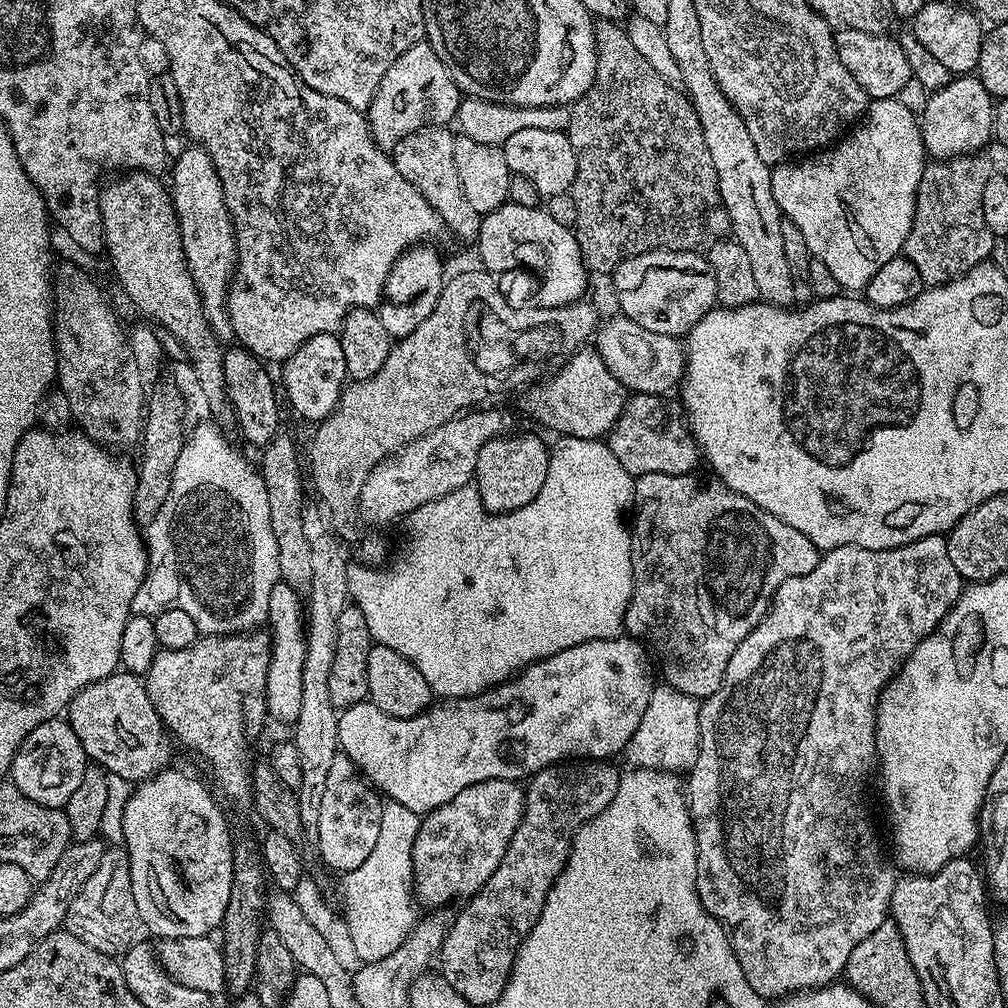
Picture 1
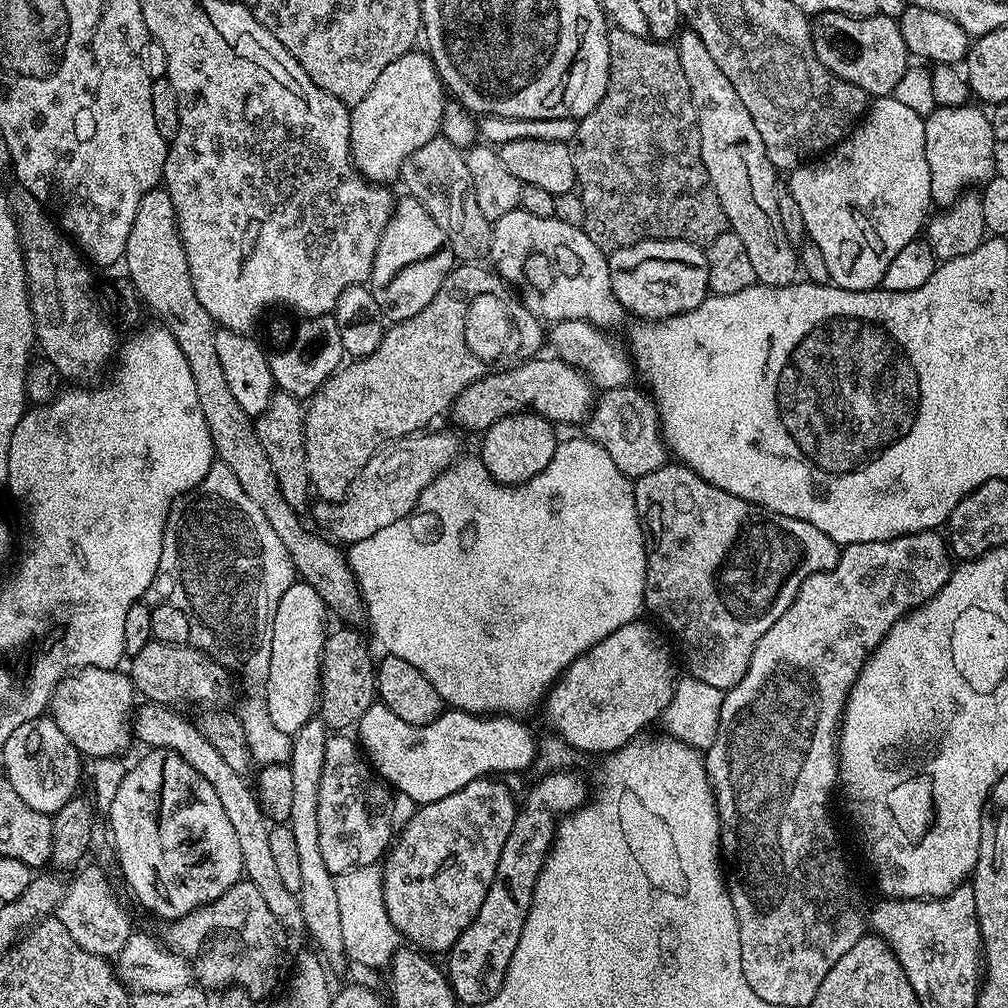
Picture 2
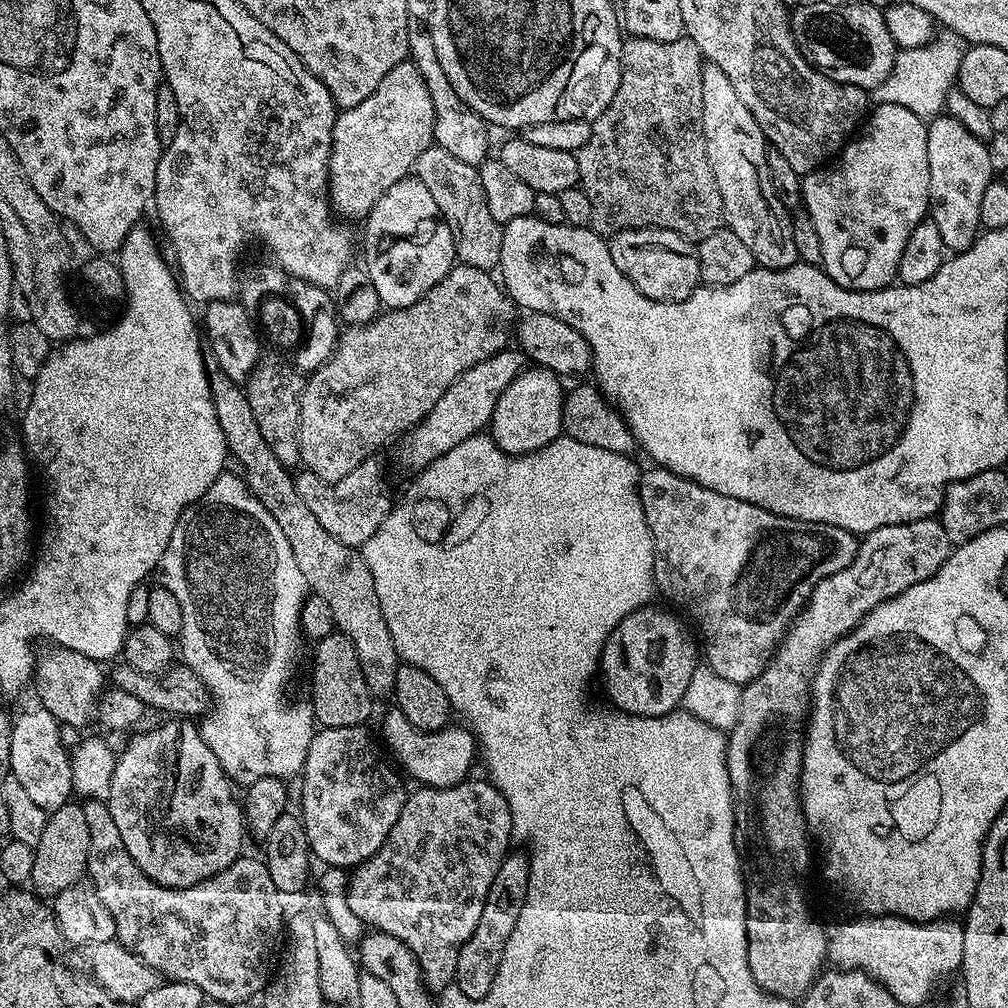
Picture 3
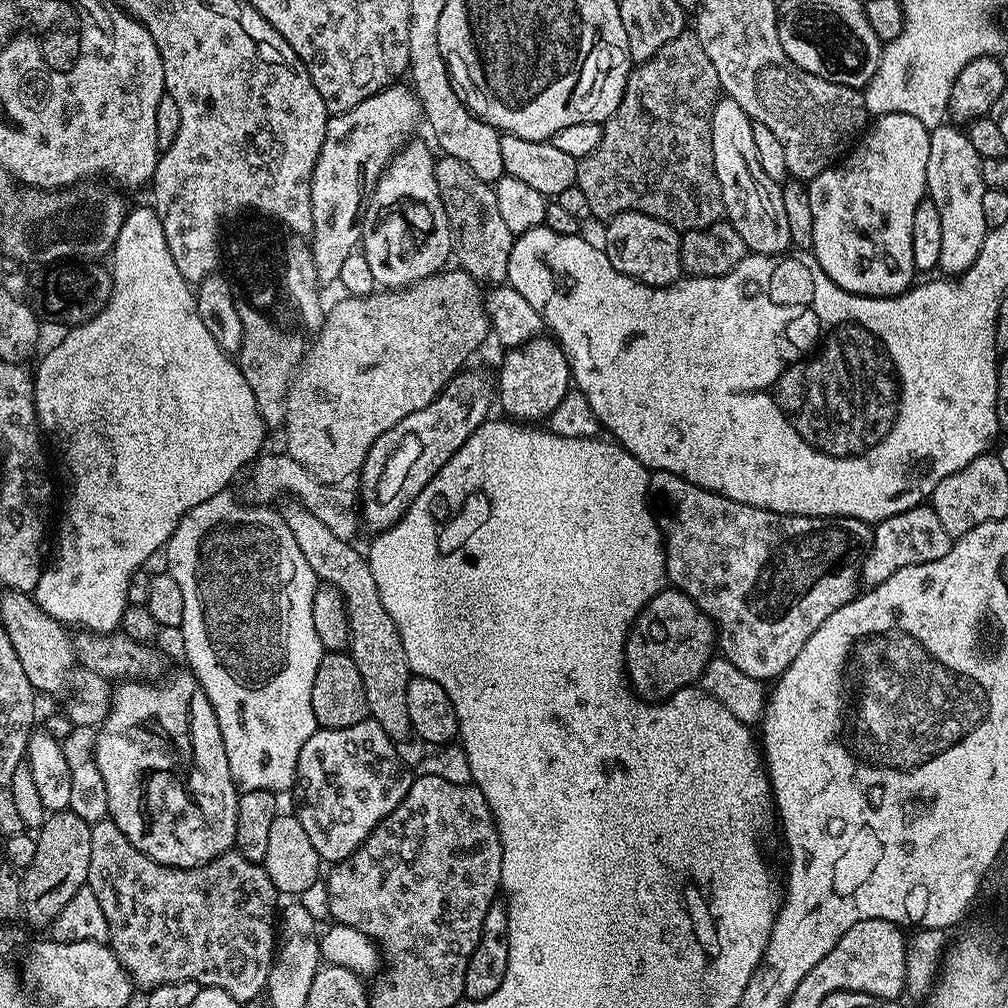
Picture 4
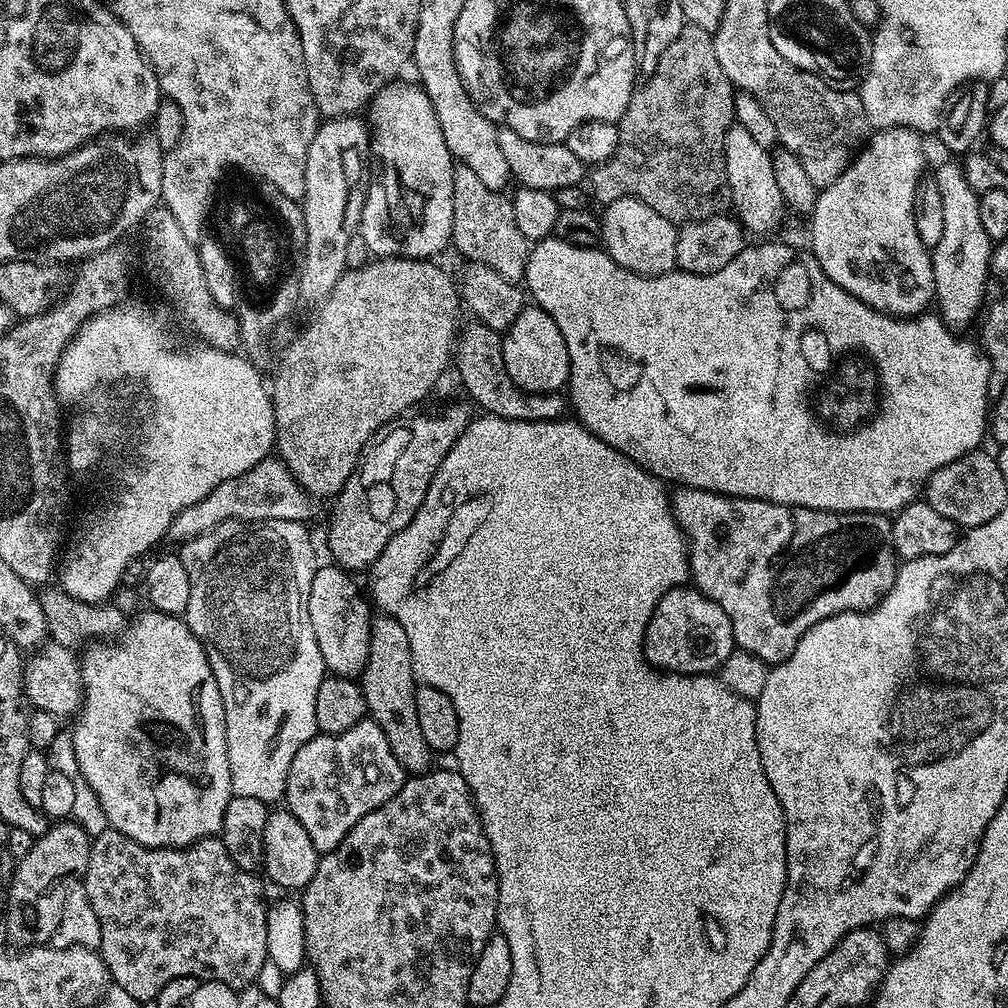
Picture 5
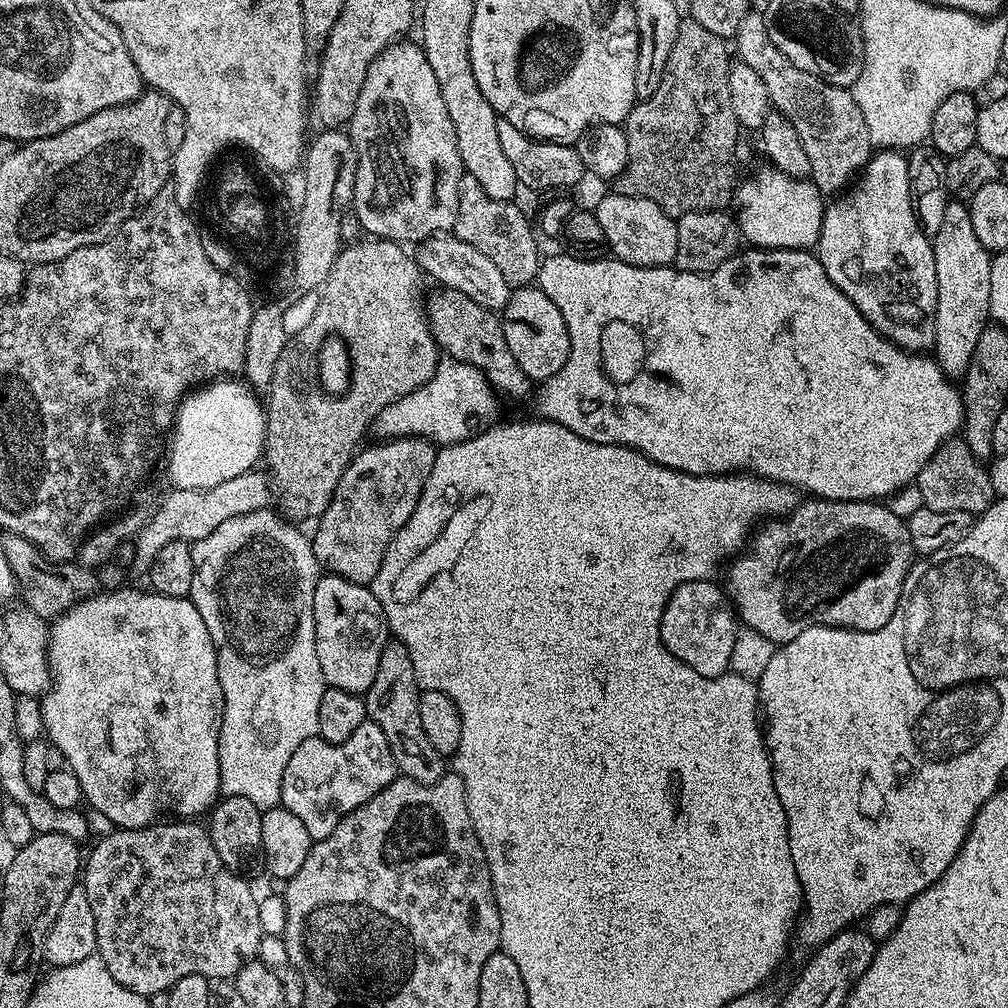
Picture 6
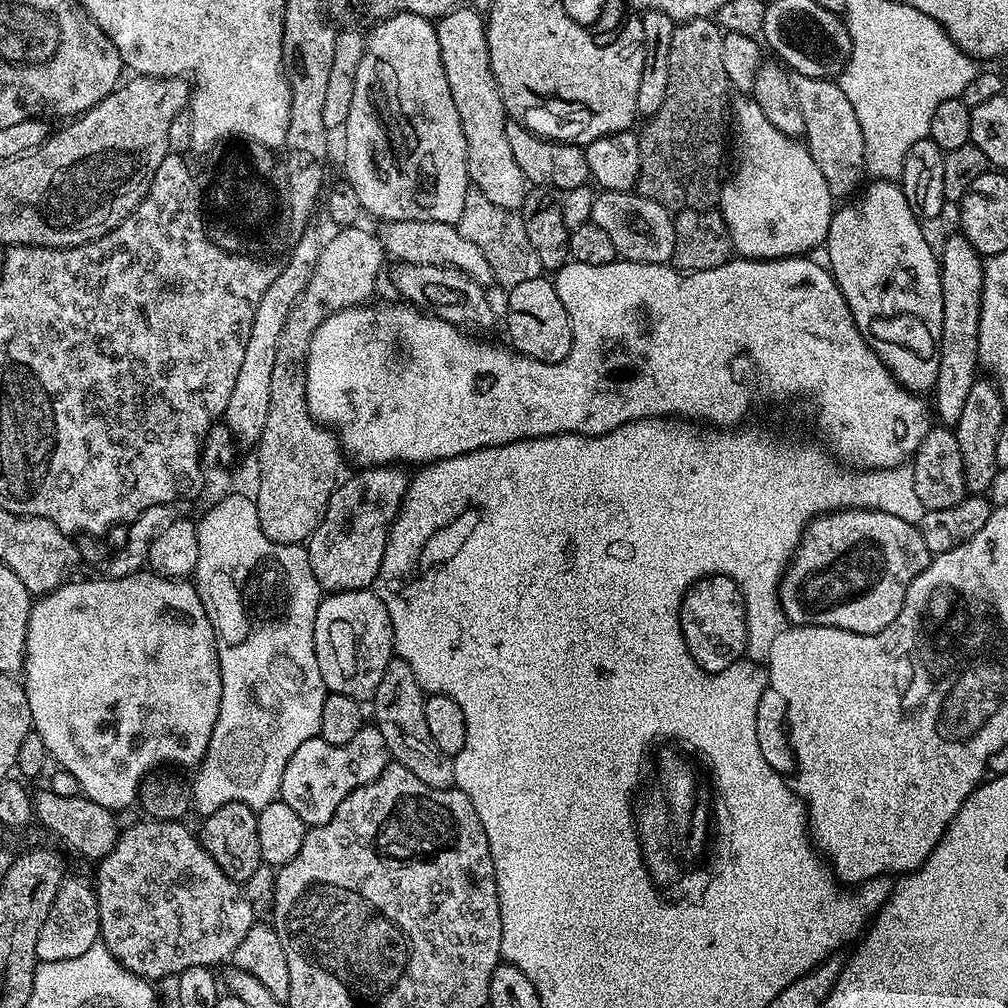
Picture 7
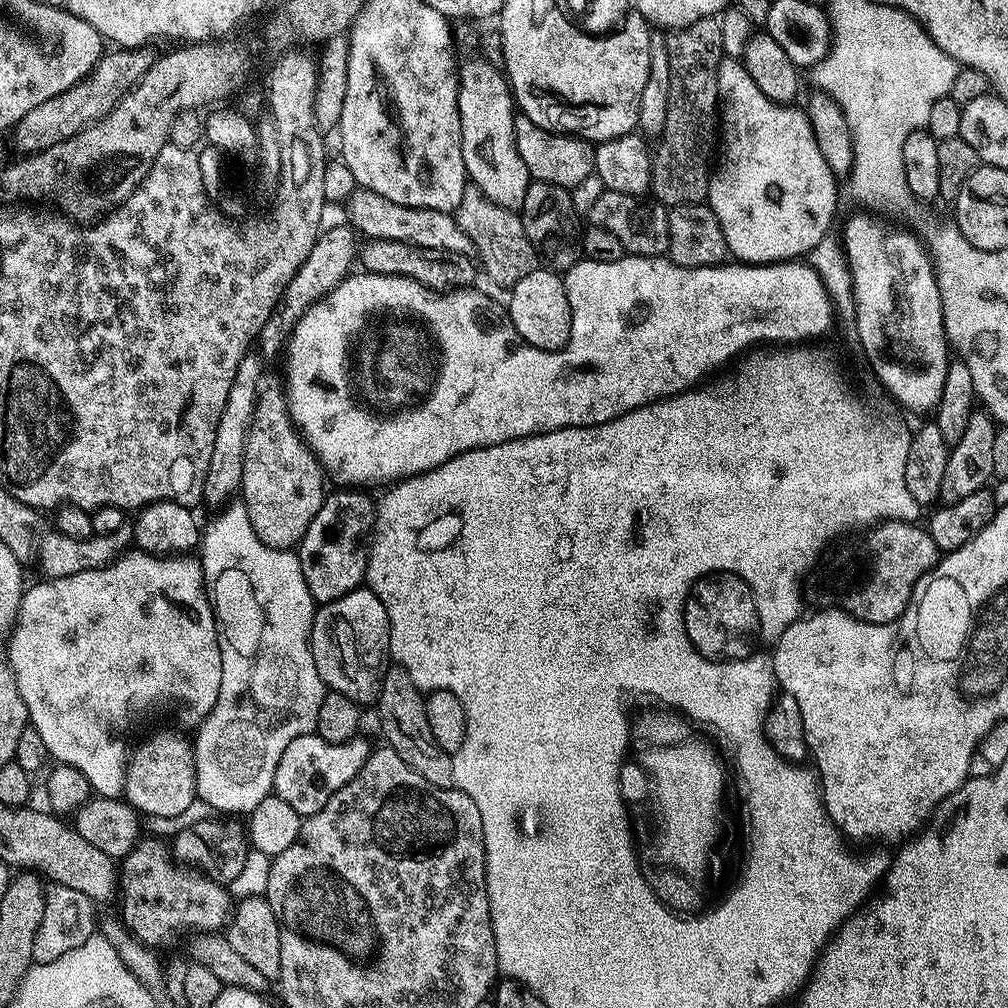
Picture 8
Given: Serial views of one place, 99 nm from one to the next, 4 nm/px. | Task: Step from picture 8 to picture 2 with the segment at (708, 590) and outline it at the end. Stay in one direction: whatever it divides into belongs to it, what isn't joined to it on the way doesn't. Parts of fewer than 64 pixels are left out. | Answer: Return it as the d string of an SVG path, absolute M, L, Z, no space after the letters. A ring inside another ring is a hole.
M640 623L627 624L614 630L614 634L602 638L590 650L577 656L576 661L548 689L548 718L559 739L570 748L578 752L616 752L641 735L647 729L644 728L647 724L652 724L655 720L657 723L663 717L674 687L672 660L668 657L659 634Z

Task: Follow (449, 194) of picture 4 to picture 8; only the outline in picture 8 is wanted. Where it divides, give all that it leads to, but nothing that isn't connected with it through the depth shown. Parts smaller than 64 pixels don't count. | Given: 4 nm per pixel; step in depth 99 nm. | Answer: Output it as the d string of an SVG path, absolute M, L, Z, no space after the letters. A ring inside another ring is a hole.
M465 183L462 202L458 202L454 215L458 226L466 230L466 238L470 238L475 259L483 275L485 272L494 283L501 284L504 290L522 282L526 274L538 267L538 249L532 245L530 238L526 238L526 230L519 215L511 208L498 206L498 202L490 202L490 198L486 198L486 194L482 194L476 184Z

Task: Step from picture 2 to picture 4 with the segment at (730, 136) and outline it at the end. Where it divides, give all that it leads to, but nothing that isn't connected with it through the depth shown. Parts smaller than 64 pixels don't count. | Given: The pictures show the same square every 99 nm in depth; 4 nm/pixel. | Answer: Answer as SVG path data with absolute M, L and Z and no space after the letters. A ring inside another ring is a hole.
M721 98L714 108L712 121L710 122L710 138L714 146L714 174L718 178L718 186L722 186L722 202L724 203L724 216L727 223L734 226L734 230L738 230L738 234L742 234L742 242L746 242L749 253L758 256L783 256L793 247L790 238L790 226L786 222L786 209L782 206L782 187L774 178L766 175L766 170L762 170L762 166L758 163L758 150L754 147L754 121L746 114L746 110L742 110L742 106L738 106L738 102L727 98Z

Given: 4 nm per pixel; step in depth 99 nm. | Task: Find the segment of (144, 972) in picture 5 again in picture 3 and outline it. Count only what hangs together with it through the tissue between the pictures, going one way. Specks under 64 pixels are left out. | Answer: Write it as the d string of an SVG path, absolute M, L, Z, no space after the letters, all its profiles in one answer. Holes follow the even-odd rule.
M85 799L82 807L86 814L86 826L90 829L90 854L88 855L87 879L94 886L102 906L110 910L114 918L116 939L126 950L138 954L146 966L159 972L165 981L190 982L202 990L209 1001L220 1001L229 1006L244 1004L251 996L259 997L270 981L273 967L272 951L280 936L280 927L286 924L282 893L274 886L270 870L263 859L256 860L249 854L241 855L226 870L185 888L167 888L154 882L140 869L138 862L130 858L118 826L102 800Z

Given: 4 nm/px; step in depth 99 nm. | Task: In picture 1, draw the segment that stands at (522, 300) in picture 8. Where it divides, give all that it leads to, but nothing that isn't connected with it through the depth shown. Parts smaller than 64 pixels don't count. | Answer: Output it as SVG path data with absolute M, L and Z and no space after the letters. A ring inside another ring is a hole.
M505 434L494 437L478 454L474 483L486 511L493 514L513 512L538 498L548 473L549 445L540 436Z

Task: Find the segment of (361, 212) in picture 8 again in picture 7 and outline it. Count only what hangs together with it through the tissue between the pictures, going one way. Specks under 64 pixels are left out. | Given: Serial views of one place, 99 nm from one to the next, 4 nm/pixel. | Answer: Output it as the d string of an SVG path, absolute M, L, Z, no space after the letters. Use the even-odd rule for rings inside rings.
M389 220L381 223L379 227L380 244L391 259L393 256L393 261L402 264L433 264L443 268L457 268L466 274L470 274L470 278L474 278L474 282L485 286L493 283L490 262L486 262L486 257L483 256L482 250L478 250L478 246L474 246L474 242L469 242L468 239L462 238L457 225L443 224L442 222L422 222L421 220Z

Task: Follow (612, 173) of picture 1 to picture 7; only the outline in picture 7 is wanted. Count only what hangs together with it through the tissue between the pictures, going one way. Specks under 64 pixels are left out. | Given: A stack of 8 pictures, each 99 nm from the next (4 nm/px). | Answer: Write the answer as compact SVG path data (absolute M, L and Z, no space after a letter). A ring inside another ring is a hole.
M699 16L693 20L681 20L674 30L674 38L670 38L670 83L666 86L666 102L662 102L662 110L658 110L658 114L647 117L644 129L639 129L640 138L640 173L638 174L638 182L635 191L640 195L650 198L654 202L658 202L663 208L675 214L685 212L686 210L712 210L717 207L720 199L720 185L722 176L719 176L720 163L724 160L724 112L730 108L730 85L726 78L726 69L722 62L722 42L724 41L725 31L716 23L715 19L707 16Z

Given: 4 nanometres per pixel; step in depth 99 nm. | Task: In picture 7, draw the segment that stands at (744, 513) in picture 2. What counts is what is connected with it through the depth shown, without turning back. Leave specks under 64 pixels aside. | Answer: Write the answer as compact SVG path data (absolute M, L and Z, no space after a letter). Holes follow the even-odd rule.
M843 508L815 516L805 526L800 546L792 555L792 563L780 579L780 605L785 621L792 626L834 626L863 636L886 630L886 626L902 614L902 602L906 602L910 582L914 582L933 559L934 554L926 542L922 542L919 527L902 522L902 518L894 518L894 514L886 514L877 508Z

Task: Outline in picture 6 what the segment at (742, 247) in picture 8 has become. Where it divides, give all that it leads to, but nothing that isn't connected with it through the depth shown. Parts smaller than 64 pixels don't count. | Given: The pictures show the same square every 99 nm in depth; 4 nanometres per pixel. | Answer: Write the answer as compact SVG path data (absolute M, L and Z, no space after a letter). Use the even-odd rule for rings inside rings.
M764 166L753 180L748 180L739 185L734 192L734 219L740 226L741 237L748 240L749 245L757 249L766 248L798 248L801 250L812 250L819 245L820 231L824 221L824 209L826 207L825 197L816 189L811 179L796 180L792 176L780 172L774 167Z

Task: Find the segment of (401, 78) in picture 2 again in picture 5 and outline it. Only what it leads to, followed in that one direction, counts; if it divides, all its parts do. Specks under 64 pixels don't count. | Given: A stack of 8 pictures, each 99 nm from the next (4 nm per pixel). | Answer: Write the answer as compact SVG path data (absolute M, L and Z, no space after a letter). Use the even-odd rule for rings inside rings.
M359 115L333 116L325 119L314 134L314 142L310 142L310 154L306 154L306 190L302 207L306 220L306 242L302 245L304 261L298 265L301 278L301 294L304 298L317 296L323 298L332 291L348 268L346 249L350 238L357 235L362 206L368 193L368 177L370 175L370 128Z

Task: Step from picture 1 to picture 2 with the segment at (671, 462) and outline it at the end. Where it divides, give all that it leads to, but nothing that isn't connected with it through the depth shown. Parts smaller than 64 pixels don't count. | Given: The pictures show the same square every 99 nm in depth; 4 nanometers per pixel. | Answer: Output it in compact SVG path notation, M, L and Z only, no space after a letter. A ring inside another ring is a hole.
M636 386L601 391L595 397L592 410L588 413L586 427L588 427L587 439L602 446L602 450L606 450L606 454L610 454L610 458L614 458L614 466L618 466L618 470L622 470L622 474L626 474L630 478L650 474L662 467L669 459L670 449L664 442L660 412L656 409L656 403L647 391L639 392Z

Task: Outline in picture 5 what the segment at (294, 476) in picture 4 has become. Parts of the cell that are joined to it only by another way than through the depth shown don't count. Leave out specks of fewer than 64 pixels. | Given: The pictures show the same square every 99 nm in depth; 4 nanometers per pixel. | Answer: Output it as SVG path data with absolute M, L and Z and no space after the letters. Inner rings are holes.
M269 458L258 462L246 474L238 474L238 478L226 478L222 486L214 486L202 502L182 510L174 518L168 528L167 539L183 542L193 540L196 536L208 532L214 526L226 520L298 520L309 522L316 516L317 497L308 493L290 474L290 470L279 458Z

